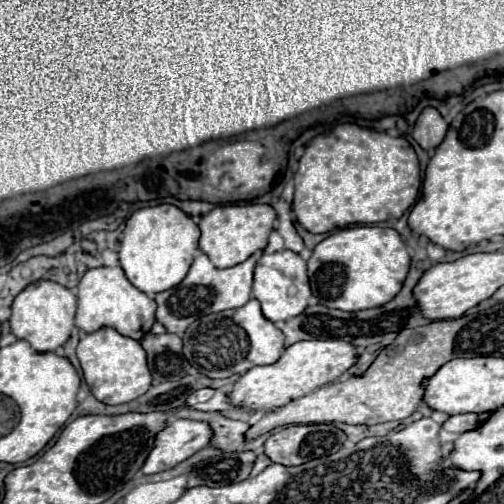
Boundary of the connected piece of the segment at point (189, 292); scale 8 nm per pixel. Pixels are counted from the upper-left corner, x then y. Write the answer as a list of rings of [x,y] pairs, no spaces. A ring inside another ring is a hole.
[[[256,252],[254,256],[250,256],[246,262],[234,266],[234,268],[214,268],[212,262],[208,260],[206,254],[196,256],[196,260],[190,266],[188,276],[176,286],[170,288],[166,292],[156,294],[156,320],[160,324],[164,324],[166,332],[170,334],[178,334],[182,336],[186,332],[186,328],[204,314],[216,314],[222,310],[232,310],[232,308],[240,308],[244,306],[250,298],[252,298],[252,280],[254,280],[254,266],[260,260],[260,252]]]

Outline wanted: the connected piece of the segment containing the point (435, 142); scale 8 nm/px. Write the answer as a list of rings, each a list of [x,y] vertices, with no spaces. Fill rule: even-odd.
[[[426,108],[420,118],[416,120],[412,138],[424,148],[424,150],[434,150],[438,148],[448,132],[448,124],[444,122],[444,118],[440,116],[438,110],[434,108]]]

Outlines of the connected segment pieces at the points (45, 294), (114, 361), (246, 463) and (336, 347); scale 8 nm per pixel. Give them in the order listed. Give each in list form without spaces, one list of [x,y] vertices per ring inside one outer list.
[[[40,280],[38,284],[30,284],[30,288],[22,290],[14,298],[10,328],[18,340],[26,340],[36,352],[54,352],[56,348],[68,342],[70,332],[74,328],[74,316],[76,316],[76,296],[72,294],[72,290],[56,282]]]
[[[102,328],[98,332],[86,334],[80,340],[76,354],[78,354],[80,366],[82,366],[86,384],[90,386],[94,398],[104,404],[116,406],[116,404],[132,402],[138,396],[146,394],[152,384],[152,376],[150,376],[150,370],[146,364],[146,352],[140,346],[140,342],[130,340],[112,328]]]
[[[228,452],[214,456],[212,460],[196,464],[188,476],[188,488],[196,486],[228,486],[242,482],[250,476],[250,470],[256,462],[256,452]]]
[[[308,340],[286,348],[276,364],[254,366],[234,384],[228,400],[240,408],[268,410],[274,406],[286,406],[288,402],[302,398],[348,372],[358,360],[356,346],[344,340]]]

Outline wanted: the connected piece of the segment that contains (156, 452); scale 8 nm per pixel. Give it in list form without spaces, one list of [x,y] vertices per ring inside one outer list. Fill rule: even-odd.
[[[176,420],[158,434],[156,446],[152,448],[146,464],[142,466],[144,474],[156,474],[176,464],[188,460],[202,448],[206,448],[214,438],[210,424],[196,420]]]

